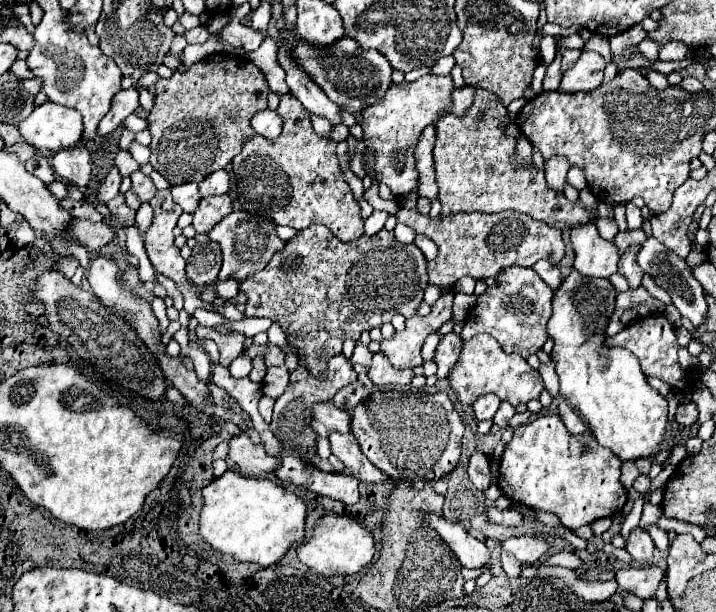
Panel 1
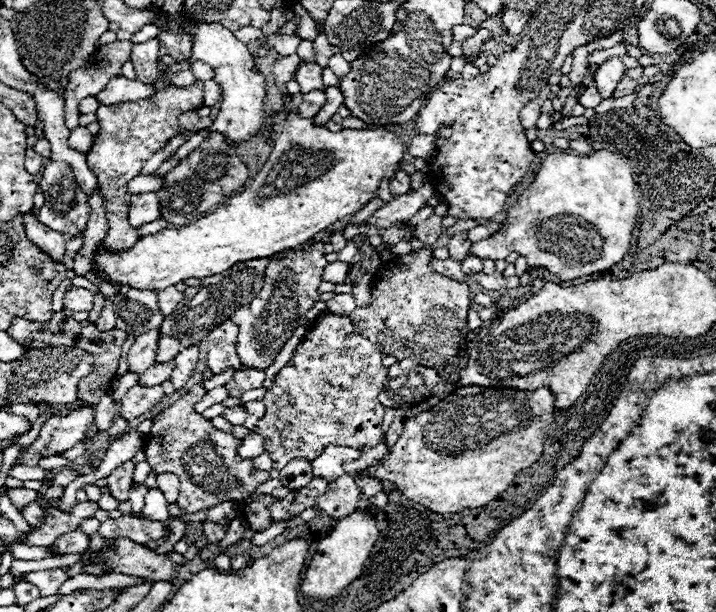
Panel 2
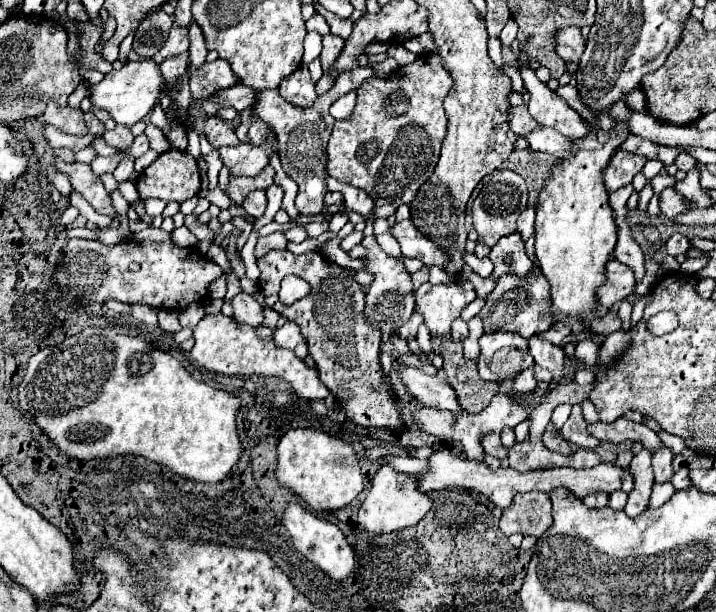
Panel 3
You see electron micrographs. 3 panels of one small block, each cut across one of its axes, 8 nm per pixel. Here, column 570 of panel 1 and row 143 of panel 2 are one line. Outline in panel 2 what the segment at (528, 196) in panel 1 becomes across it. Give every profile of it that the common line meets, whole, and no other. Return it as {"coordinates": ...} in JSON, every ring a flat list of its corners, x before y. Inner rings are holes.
{"coordinates":[[212,132,196,150,192,150,186,158,182,158,180,164,164,176,164,188,158,192,162,218,176,226,190,224,196,220,192,216,214,210,230,194,240,190,246,180,248,180,246,164,236,156,234,148,226,142,222,134]]}

